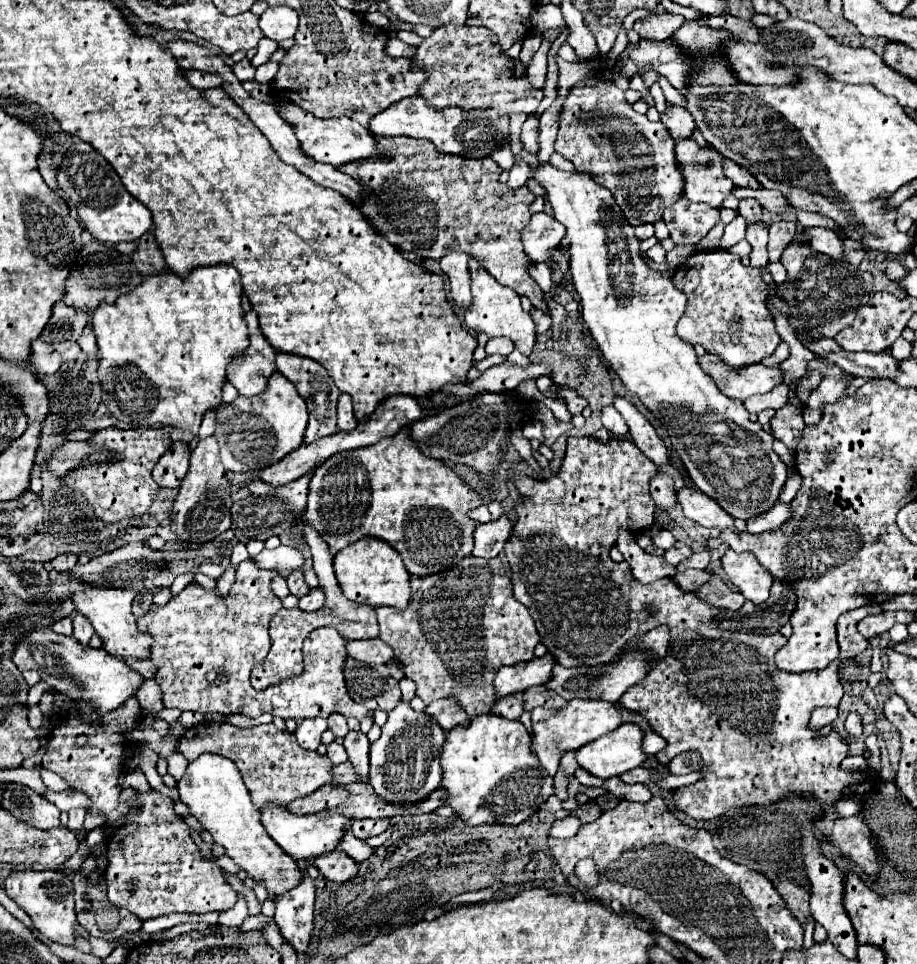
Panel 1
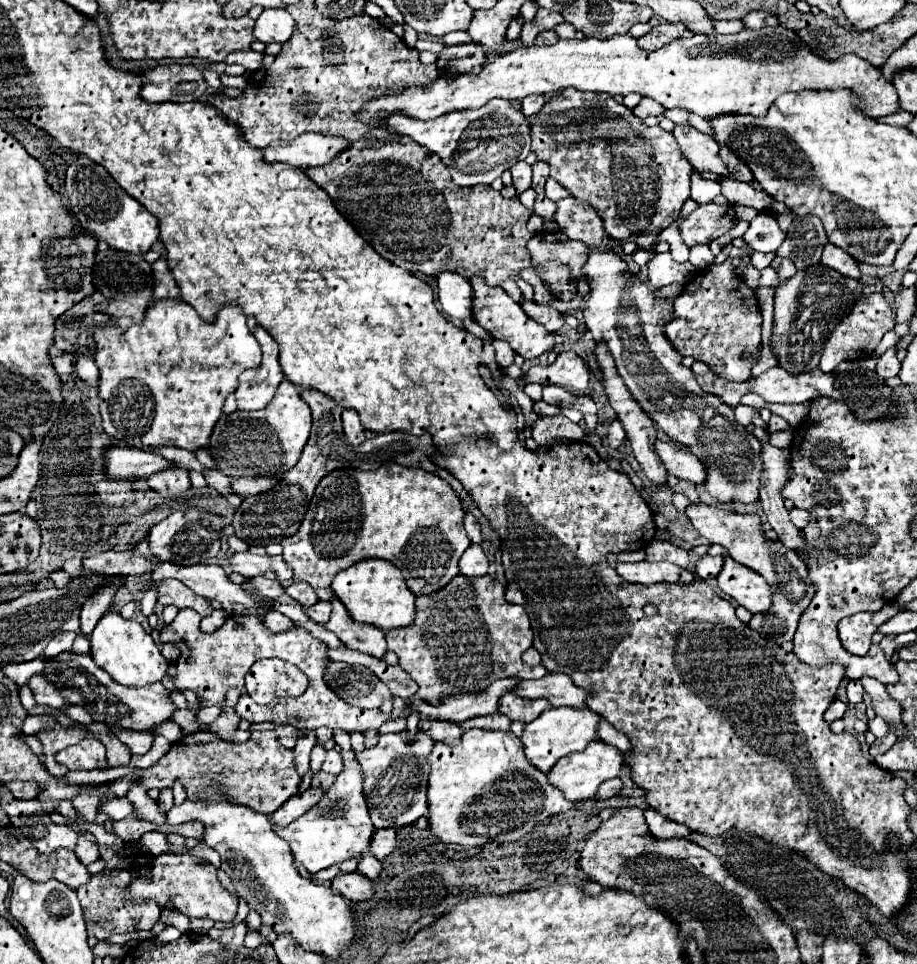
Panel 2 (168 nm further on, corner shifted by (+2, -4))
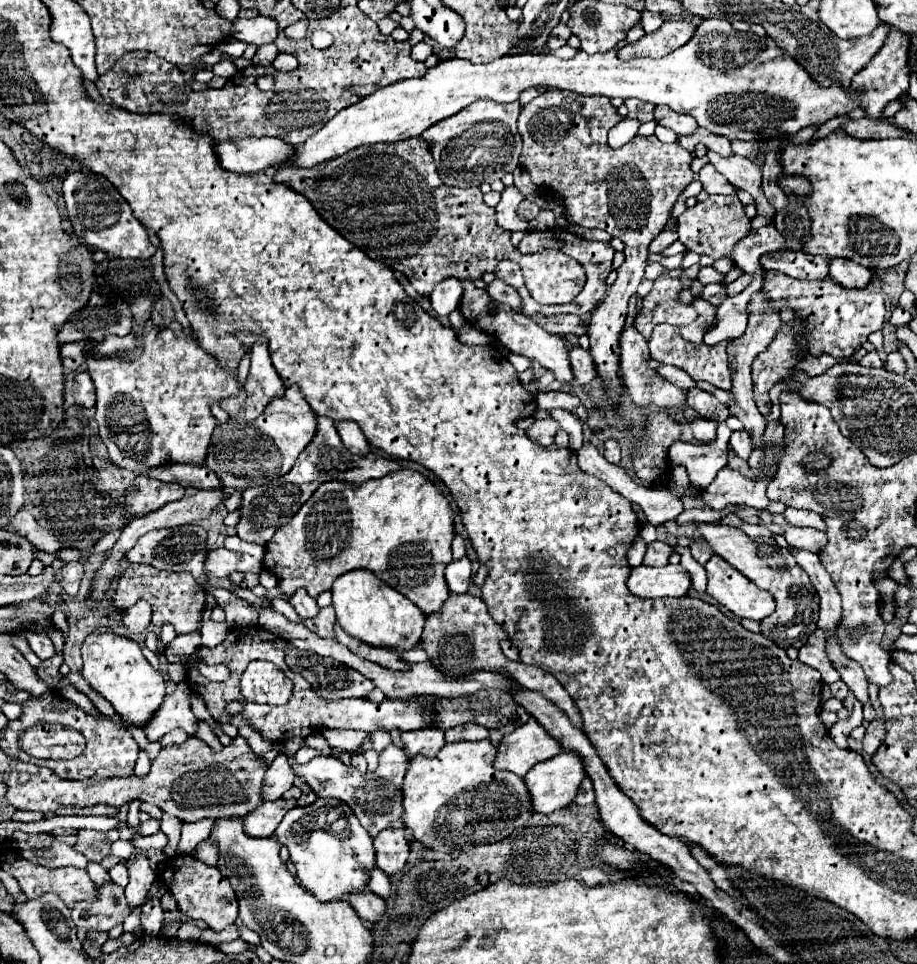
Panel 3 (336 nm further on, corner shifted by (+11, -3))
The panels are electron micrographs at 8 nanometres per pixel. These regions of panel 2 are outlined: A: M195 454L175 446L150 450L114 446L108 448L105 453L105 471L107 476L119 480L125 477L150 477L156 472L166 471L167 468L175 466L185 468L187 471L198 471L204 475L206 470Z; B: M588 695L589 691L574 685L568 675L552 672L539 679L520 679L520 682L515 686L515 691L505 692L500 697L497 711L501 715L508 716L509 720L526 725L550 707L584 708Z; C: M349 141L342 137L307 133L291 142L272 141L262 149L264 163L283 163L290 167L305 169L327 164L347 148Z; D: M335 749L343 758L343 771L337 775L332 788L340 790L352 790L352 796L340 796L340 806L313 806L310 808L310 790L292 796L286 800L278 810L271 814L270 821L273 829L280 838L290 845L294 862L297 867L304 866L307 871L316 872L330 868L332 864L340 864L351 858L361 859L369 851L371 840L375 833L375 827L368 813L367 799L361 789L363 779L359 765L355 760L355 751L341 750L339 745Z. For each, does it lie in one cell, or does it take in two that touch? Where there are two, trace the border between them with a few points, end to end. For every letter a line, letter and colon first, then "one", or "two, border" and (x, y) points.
A: two, border (146, 450), (163, 455), (175, 465)
B: two, border (514, 693), (527, 699), (544, 698), (551, 706)
C: one
D: two, border (310, 809), (285, 826), (273, 825)

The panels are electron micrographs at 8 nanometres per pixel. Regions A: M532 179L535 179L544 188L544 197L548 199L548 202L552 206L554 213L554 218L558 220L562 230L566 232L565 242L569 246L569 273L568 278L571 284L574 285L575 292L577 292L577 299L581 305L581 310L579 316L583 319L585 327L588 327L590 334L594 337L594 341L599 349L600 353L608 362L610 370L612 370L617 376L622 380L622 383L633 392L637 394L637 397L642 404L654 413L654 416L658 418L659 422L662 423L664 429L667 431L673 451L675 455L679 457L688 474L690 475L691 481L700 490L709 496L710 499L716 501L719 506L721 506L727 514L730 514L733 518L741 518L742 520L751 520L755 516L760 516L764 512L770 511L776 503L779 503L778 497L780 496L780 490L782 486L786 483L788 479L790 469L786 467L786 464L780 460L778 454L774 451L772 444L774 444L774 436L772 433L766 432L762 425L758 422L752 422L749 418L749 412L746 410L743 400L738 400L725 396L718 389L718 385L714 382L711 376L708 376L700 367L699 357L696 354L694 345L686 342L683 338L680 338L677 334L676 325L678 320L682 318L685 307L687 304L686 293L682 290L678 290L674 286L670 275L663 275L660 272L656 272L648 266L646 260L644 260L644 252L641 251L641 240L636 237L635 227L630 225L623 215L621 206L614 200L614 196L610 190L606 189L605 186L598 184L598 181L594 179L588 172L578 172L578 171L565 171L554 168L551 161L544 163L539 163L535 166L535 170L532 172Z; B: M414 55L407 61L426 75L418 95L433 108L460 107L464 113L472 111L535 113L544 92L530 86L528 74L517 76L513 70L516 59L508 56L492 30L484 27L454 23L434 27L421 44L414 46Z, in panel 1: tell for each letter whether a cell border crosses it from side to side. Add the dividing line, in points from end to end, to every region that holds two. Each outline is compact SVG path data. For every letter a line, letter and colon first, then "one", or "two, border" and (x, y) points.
A: one
B: one

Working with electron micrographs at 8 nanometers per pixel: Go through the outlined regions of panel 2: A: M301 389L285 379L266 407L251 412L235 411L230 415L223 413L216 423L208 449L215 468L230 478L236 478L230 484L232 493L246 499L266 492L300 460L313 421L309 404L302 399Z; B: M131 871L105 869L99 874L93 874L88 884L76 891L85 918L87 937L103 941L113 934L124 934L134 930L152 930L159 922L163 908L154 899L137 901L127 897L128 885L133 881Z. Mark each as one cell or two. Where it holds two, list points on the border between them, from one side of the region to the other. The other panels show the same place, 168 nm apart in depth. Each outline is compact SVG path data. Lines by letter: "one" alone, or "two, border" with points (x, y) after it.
A: two, border (236, 479), (243, 476), (266, 476), (278, 479)
B: one

